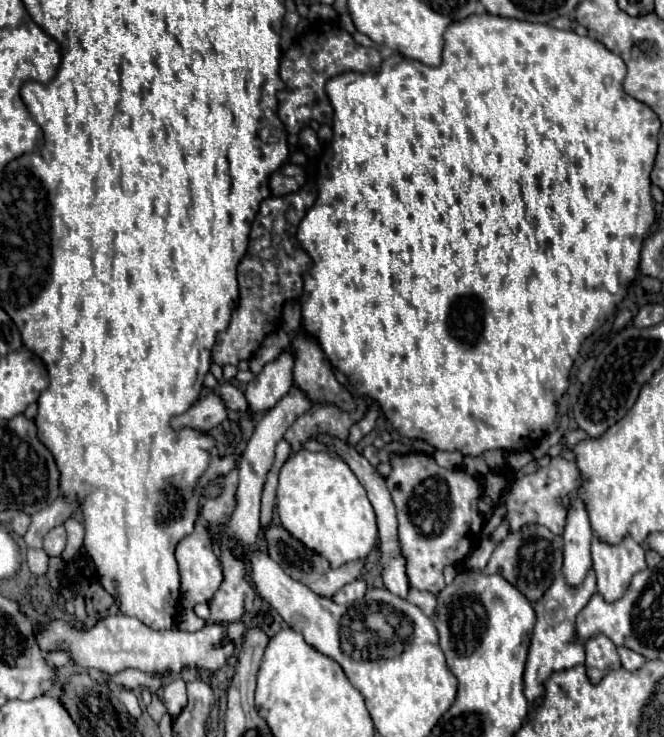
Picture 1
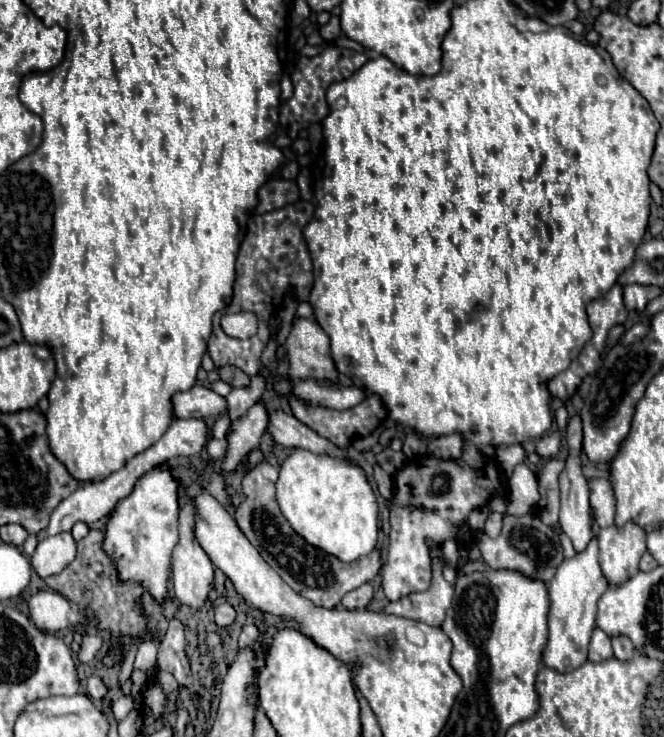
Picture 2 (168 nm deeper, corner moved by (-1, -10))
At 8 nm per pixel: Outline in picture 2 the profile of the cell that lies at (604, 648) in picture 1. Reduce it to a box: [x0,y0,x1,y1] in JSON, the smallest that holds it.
[590,628,612,662]

